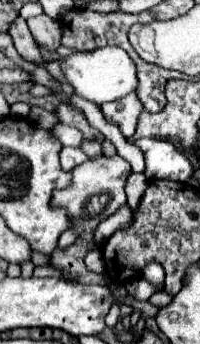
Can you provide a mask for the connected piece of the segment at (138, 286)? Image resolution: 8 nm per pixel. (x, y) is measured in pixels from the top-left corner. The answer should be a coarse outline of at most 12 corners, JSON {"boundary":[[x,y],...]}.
{"boundary":[[146,281],[128,283],[128,293],[140,301],[148,301],[160,285]]}

